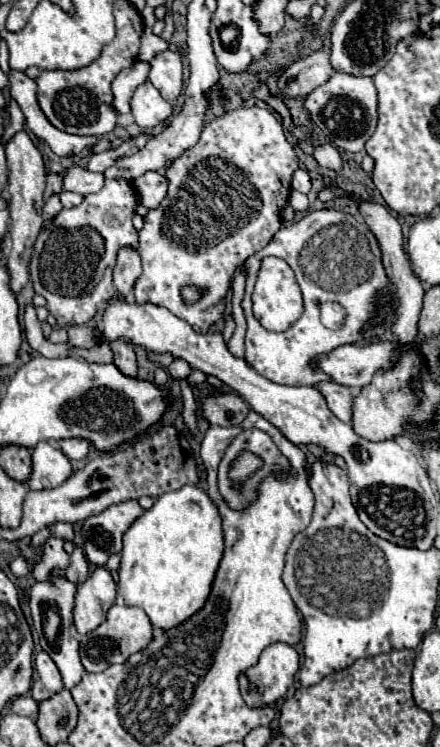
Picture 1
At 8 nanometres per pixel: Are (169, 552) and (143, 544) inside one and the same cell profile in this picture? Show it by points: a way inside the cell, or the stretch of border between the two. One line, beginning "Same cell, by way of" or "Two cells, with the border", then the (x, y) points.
Same cell, by way of (155, 544)

